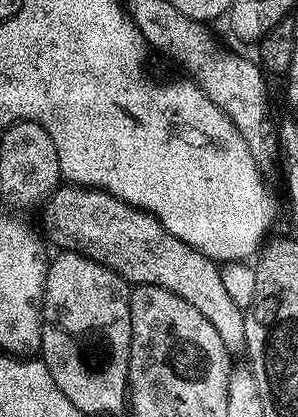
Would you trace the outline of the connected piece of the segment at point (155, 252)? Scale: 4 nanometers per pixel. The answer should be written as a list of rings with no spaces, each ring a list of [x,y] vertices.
[[[78,185],[57,186],[45,206],[41,231],[51,247],[81,253],[117,272],[128,284],[153,285],[177,293],[177,297],[189,301],[189,305],[193,305],[193,309],[221,333],[221,341],[225,341],[228,351],[244,350],[248,316],[244,308],[238,307],[229,297],[221,281],[220,264],[173,237],[154,215],[113,197],[108,191]]]

